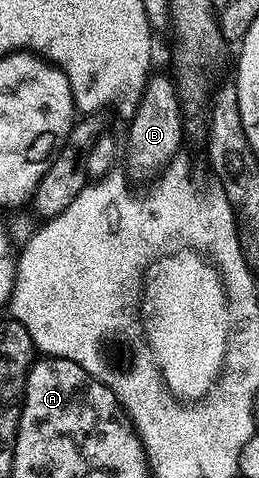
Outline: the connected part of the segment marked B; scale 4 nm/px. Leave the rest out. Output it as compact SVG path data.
M149 75L143 81L144 93L136 104L136 113L128 124L128 172L129 181L155 181L164 171L164 167L181 151L180 143L184 140L182 105L177 85L173 77Z

